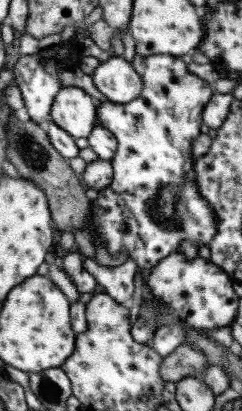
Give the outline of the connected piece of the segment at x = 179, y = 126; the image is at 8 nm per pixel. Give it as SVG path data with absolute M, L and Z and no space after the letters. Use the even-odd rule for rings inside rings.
M134 53L132 57L131 67L138 73L138 76L141 78L142 88L141 91L138 93L138 97L136 99L132 100L131 102L126 103L125 105L116 105L111 104L108 102L102 102L98 108L96 108L96 116L97 120L99 122L99 125L102 126L102 128L105 128L106 130L109 130L109 132L114 136L116 140L116 150L115 155L111 158L110 165L113 171L113 176L110 181L110 184L103 189L100 189L98 191L98 196L96 199L91 200L91 211L93 216L91 216L91 230L90 235L92 232L98 236L98 243L100 245L103 245L103 247L106 249L107 255L110 259L115 259L118 252L120 250L124 250L126 252L127 258L130 257L131 259L134 259L134 262L136 263L137 268L135 269L135 273L138 269L142 272L142 278L144 282L143 286L143 293L142 293L142 304L140 306L139 315L137 317L137 321L129 328L129 333L131 334L131 337L136 341L140 343L144 343L147 341L151 336L152 333L156 330L157 326L155 326L155 314L157 313L157 310L155 308L162 304L162 302L159 300L157 296L152 296L149 293L149 288L147 288L147 285L145 284L145 280L147 279L148 273L150 272L150 269L161 259L167 256L167 254L170 253L182 253L178 250L178 243L181 240L188 240L194 242L194 246L197 246L198 244L203 244L204 246L208 246L210 244L210 240L212 240L212 236L216 234L216 221L213 217L212 212L212 206L208 206L208 203L197 193L198 189L194 182L194 164L196 164L196 161L194 158L192 158L192 155L190 155L190 148L192 148L192 143L196 138L198 137L200 133L200 124L201 124L201 117L202 117L202 110L204 109L204 106L206 103L208 103L208 100L211 98L210 95L210 88L208 88L208 83L204 80L201 80L200 78L196 77L194 74L190 73L186 69L186 65L180 57L175 57L169 54L153 54L150 56L141 57L140 55L137 55ZM166 186L174 186L175 188L175 196L174 196L174 202L173 202L173 213L170 215L168 220L165 220L163 215L158 215L156 211L156 207L160 204L160 192L166 188ZM149 202L154 202L154 205L151 206L150 211L147 209L147 204Z

